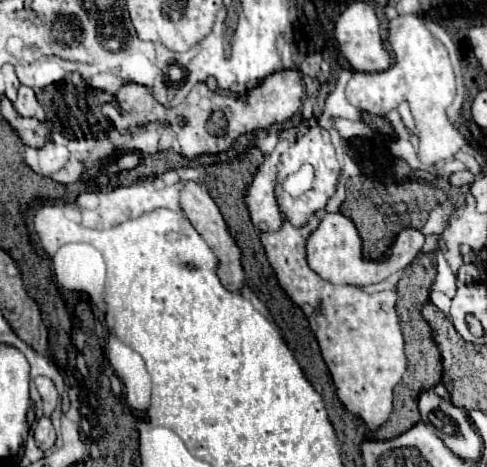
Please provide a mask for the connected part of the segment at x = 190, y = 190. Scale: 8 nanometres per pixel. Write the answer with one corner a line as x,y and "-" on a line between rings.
184,182
182,190
180,190
180,208
184,210
186,218
190,220
190,224
196,228
196,232
206,240
206,244
212,248
212,252
216,254
220,268
216,270
220,282
228,288
228,290
240,290
244,286
244,270
240,264
240,250
236,246
236,242
232,240
232,236
226,230
226,222
216,206
216,202
210,198
210,194
206,192
204,186
196,184
196,182

